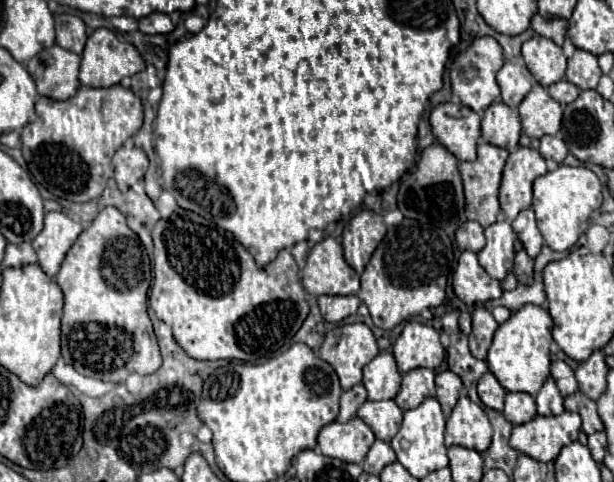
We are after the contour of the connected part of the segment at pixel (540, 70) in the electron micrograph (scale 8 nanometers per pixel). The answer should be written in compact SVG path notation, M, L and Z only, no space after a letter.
M546 37L528 39L522 45L522 57L526 61L526 67L542 87L558 83L566 73L566 57L562 49Z

